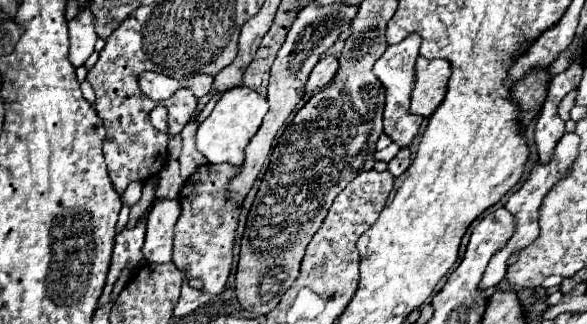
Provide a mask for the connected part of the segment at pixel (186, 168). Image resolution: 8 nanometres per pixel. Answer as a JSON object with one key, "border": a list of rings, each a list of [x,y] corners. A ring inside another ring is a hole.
{"border":[[[192,118],[191,122],[183,128],[181,136],[183,136],[183,150],[179,156],[179,164],[181,164],[181,174],[187,180],[199,166],[203,166],[207,160],[201,156],[201,152],[195,146],[195,132],[197,132],[197,118]]]}

